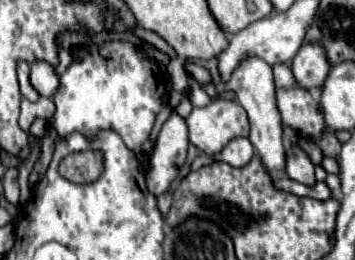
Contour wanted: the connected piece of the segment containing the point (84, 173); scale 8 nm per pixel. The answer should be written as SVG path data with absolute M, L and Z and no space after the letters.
M88 151L86 157L76 157L76 159L70 159L70 161L74 161L72 167L60 169L60 175L74 181L74 183L94 181L102 173L102 153Z

